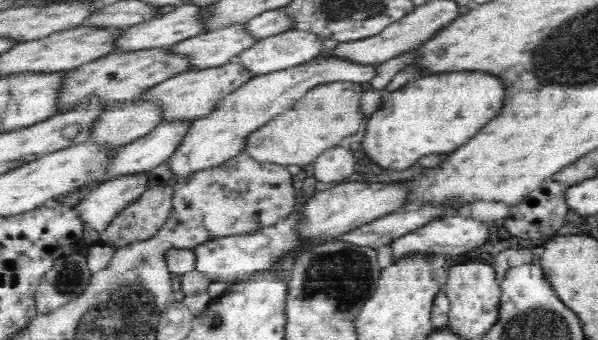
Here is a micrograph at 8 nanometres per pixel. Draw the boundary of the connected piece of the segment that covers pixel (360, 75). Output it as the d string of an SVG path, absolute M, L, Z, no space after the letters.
M315 56L312 60L291 68L253 77L237 91L228 93L218 103L213 113L195 119L185 139L177 147L177 151L165 162L170 166L172 175L175 174L178 178L189 176L189 173L195 173L197 170L218 166L243 152L245 145L249 143L249 137L256 133L257 129L293 107L311 89L339 81L357 81L358 83L361 81L368 84L375 75L377 75L375 65L343 60L339 56Z

